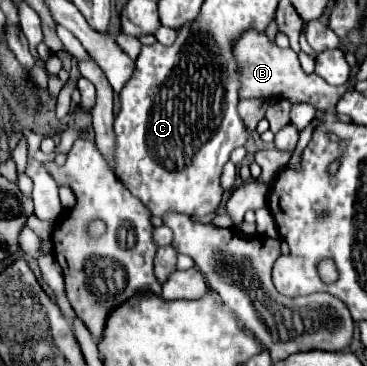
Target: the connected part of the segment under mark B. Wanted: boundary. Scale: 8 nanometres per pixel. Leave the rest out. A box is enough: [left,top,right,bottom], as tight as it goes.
[236,31,344,111]

